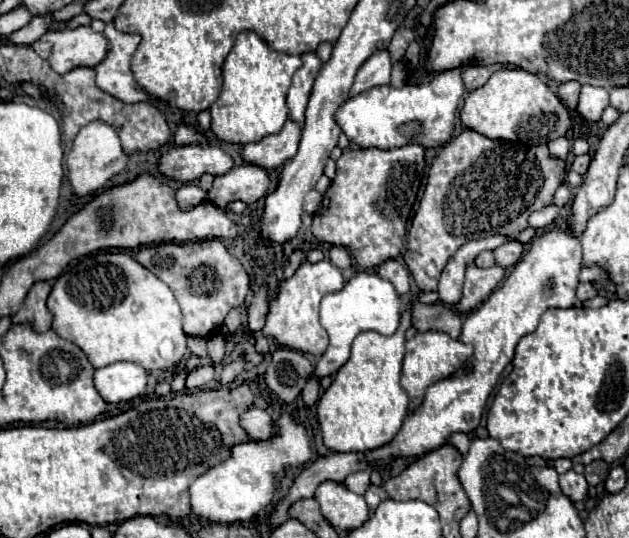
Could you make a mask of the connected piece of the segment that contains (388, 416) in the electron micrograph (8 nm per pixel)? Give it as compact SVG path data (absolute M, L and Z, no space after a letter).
M410 310L402 314L402 324L392 336L362 332L352 344L350 360L336 372L334 382L318 402L318 422L324 444L336 452L366 452L388 444L400 430L408 414L408 396L400 386L404 360L404 332L410 328Z

